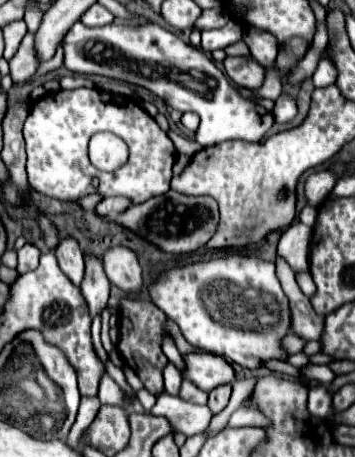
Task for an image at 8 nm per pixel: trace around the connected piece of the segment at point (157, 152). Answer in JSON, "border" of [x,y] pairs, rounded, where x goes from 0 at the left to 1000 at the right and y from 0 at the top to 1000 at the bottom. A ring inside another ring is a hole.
{"border":[[[270,193],[130,201],[79,245],[68,306],[79,337],[79,398],[90,416],[118,429],[175,442],[220,442],[248,425],[282,425],[293,433],[349,429],[372,446],[394,446],[479,416],[496,324],[439,263],[372,214]],[[270,289],[315,289],[361,315],[366,341],[349,363],[321,376],[282,376],[254,359],[248,306]],[[265,385],[282,394],[276,411],[259,407]]]}

